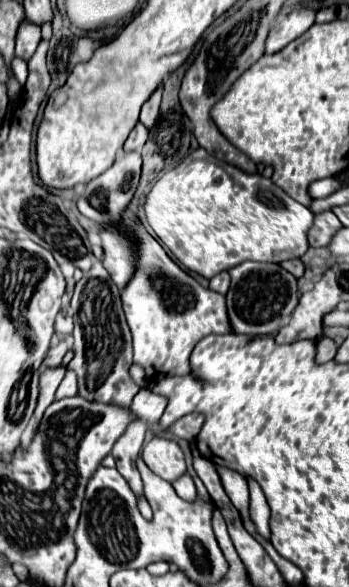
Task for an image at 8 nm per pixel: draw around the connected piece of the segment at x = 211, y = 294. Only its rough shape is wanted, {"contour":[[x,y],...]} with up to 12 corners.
{"contour":[[149,233],[121,291],[149,381],[189,375],[209,333],[233,333],[201,287]]}

